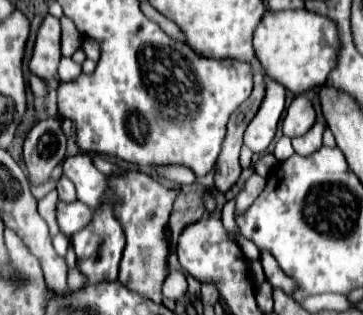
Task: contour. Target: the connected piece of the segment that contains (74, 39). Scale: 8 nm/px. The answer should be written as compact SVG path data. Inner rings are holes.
M67 16L61 18L61 30L63 30L63 36L61 36L63 56L73 56L73 52L83 44L83 36Z

